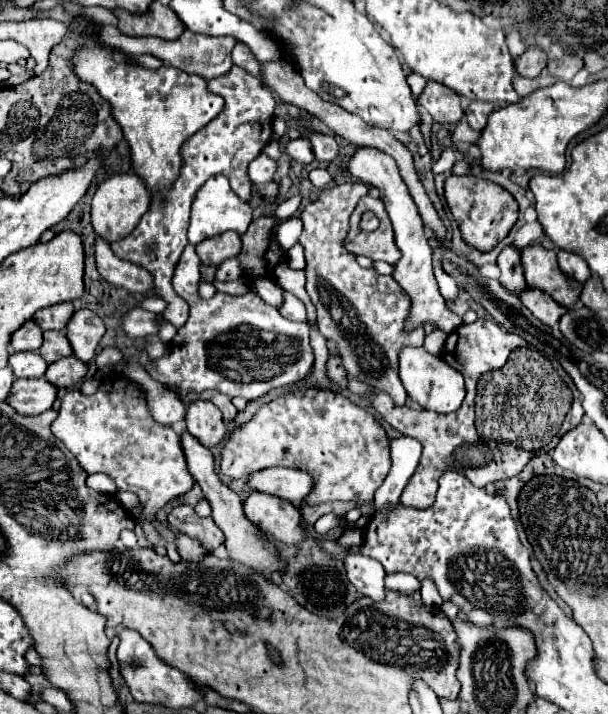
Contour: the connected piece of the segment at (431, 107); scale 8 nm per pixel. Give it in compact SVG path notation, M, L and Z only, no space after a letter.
M429 81L419 95L419 105L425 107L431 117L443 125L453 125L465 115L461 107L461 97L453 89L433 81Z

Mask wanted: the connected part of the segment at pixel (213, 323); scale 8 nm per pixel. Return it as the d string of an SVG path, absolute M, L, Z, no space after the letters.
M187 245L181 253L181 259L175 267L172 285L187 303L189 303L189 319L183 327L177 329L177 335L169 341L169 353L161 359L149 359L145 365L147 373L163 383L179 389L179 397L185 397L189 391L201 393L205 389L221 391L229 397L245 397L247 401L265 395L267 391L283 385L291 385L307 375L313 367L313 349L309 345L309 325L285 319L277 307L267 305L255 291L245 295L225 295L217 293L211 299L199 297L199 257L193 245Z

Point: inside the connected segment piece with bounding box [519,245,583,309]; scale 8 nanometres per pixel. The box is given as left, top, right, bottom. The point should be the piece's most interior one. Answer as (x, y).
(540, 265)

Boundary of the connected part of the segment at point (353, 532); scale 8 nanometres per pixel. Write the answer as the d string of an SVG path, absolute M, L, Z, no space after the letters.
M349 529L349 531L345 531L345 533L341 535L339 541L341 541L345 547L353 547L353 545L361 545L363 535L361 535L359 529Z

